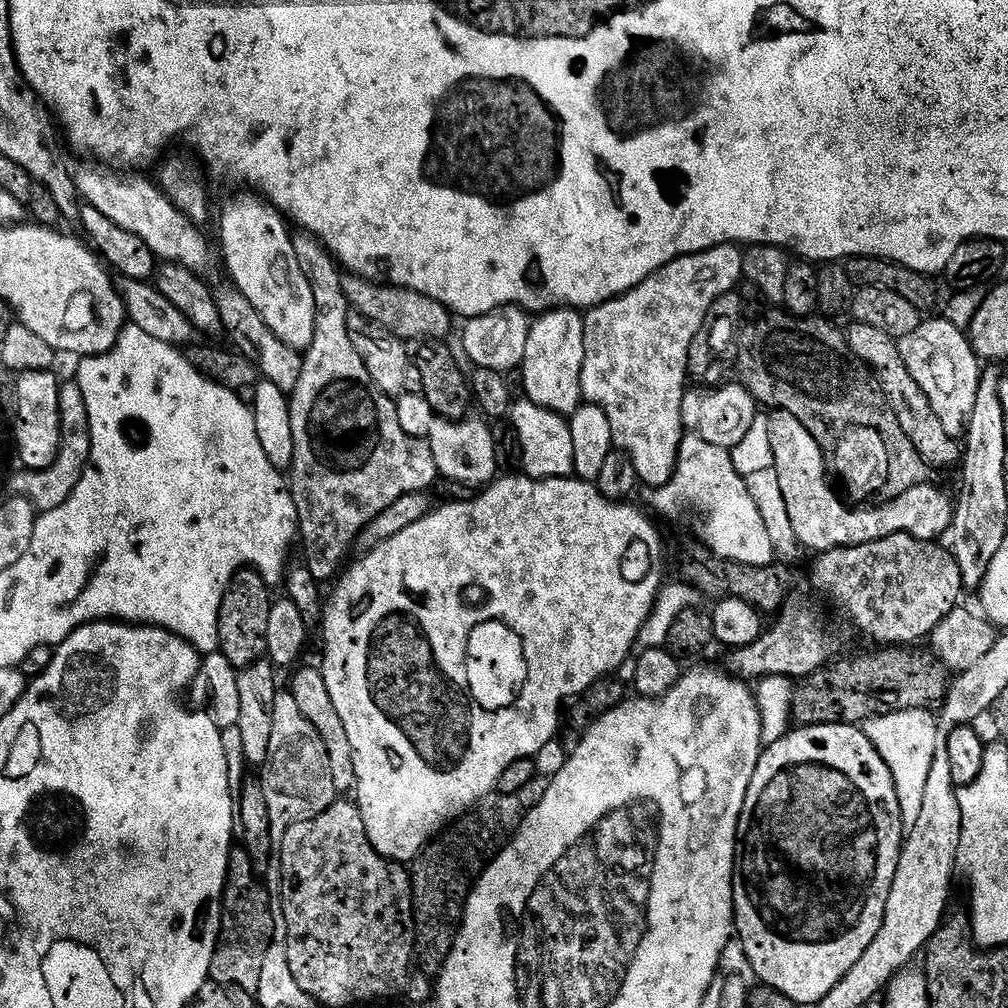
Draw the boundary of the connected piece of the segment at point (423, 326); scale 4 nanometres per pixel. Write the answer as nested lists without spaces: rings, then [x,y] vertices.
[[[355,274],[342,275],[342,294],[346,298],[349,309],[353,313],[366,317],[370,322],[390,330],[400,340],[438,340],[447,341],[452,332],[453,313],[448,311],[442,302],[430,298],[426,294],[418,294],[412,288],[368,284],[365,277]]]

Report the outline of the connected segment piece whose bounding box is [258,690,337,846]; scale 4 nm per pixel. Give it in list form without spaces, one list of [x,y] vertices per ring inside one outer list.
[[[291,690],[277,691],[274,698],[274,710],[272,711],[274,732],[270,734],[270,750],[268,761],[259,769],[258,779],[262,786],[262,794],[266,798],[266,810],[270,818],[270,838],[273,845],[279,846],[286,830],[298,822],[306,822],[318,818],[324,812],[332,811],[336,800],[336,780],[332,777],[334,765],[328,759],[328,751],[314,726],[298,710],[298,702],[294,702],[294,694]]]

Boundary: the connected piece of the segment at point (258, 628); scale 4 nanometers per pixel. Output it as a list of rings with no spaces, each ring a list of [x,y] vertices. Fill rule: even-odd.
[[[241,570],[230,581],[218,610],[218,651],[232,663],[237,670],[248,668],[257,661],[265,659],[266,625],[270,623],[270,610],[274,603],[270,586],[255,570]]]

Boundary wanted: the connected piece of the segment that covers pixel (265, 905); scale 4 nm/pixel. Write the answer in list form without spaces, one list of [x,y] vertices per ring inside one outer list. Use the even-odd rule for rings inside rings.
[[[242,846],[233,847],[228,856],[228,877],[224,883],[224,899],[220,909],[220,937],[208,971],[211,983],[229,989],[241,988],[248,994],[255,994],[258,990],[266,950],[270,950],[274,943],[275,936],[272,935],[278,932],[277,917],[276,920],[272,917],[268,892],[260,885],[259,879],[261,877],[248,851]]]

